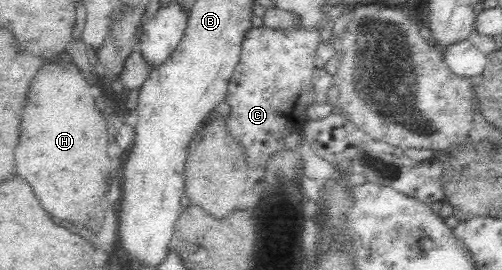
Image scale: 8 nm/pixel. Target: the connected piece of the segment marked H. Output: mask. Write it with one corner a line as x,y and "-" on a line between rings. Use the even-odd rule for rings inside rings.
46,61
28,89
28,103
20,119
20,139
16,145
16,173
30,181
34,193
38,193
38,199
42,201
42,207
56,219
88,225
88,229
98,229
104,221
100,199
104,199
102,191
106,183
106,173
114,169
115,165
113,149
106,132
108,123
96,107
94,99
92,86
72,61

